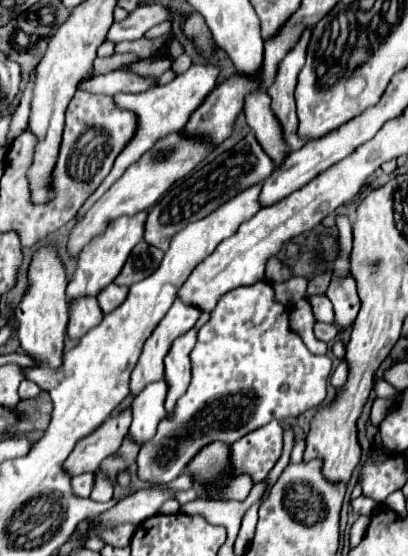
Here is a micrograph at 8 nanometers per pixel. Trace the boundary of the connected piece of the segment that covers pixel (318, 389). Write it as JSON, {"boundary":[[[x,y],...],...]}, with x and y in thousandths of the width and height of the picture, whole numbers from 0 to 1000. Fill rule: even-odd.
{"boundary":[[[630,507],[620,514],[591,514],[556,525],[517,561],[517,576],[488,594],[483,622],[468,633],[468,691],[458,705],[434,719],[434,734],[424,748],[404,748],[385,766],[385,781],[375,791],[355,795],[336,820],[336,860],[350,867],[404,871],[429,863],[453,835],[483,809],[502,806],[522,791],[542,791],[551,799],[571,799],[605,777],[620,777],[664,755],[689,755],[708,748],[733,748],[757,734],[777,734],[797,719],[801,676],[811,669],[811,644],[762,637],[743,612],[708,590],[708,558],[674,543],[669,518],[659,507]],[[522,647],[542,647],[542,669],[527,673]]]}

